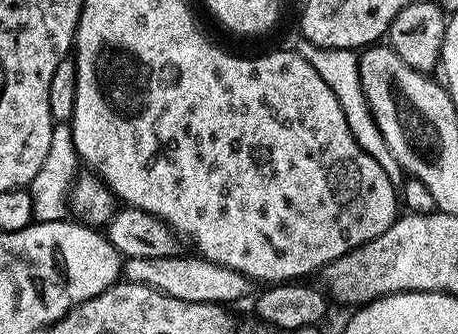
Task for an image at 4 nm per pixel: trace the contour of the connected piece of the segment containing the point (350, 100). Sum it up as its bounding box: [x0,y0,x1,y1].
[296,37,404,185]

